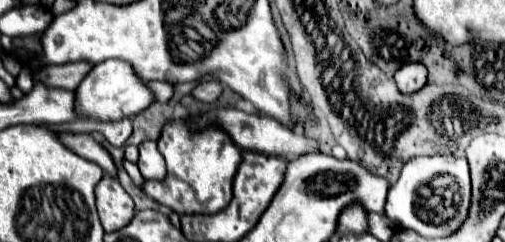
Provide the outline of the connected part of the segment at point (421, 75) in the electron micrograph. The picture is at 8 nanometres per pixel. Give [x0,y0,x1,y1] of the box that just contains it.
[395,62,427,94]

